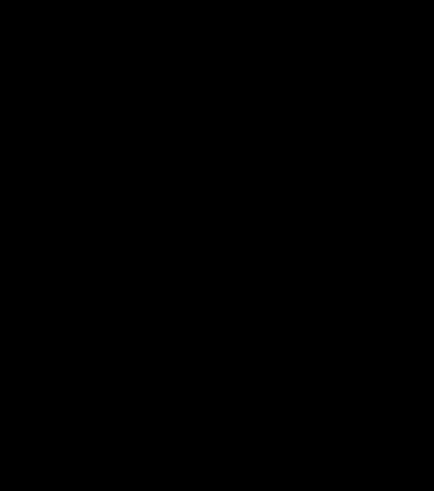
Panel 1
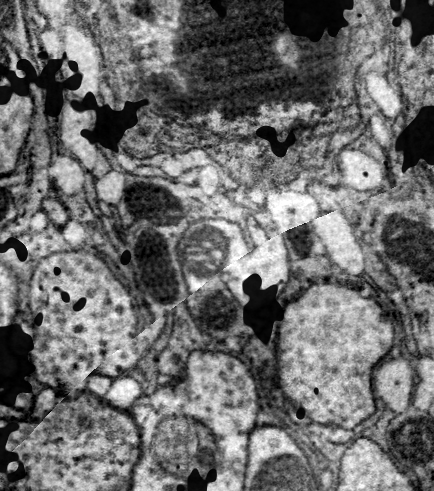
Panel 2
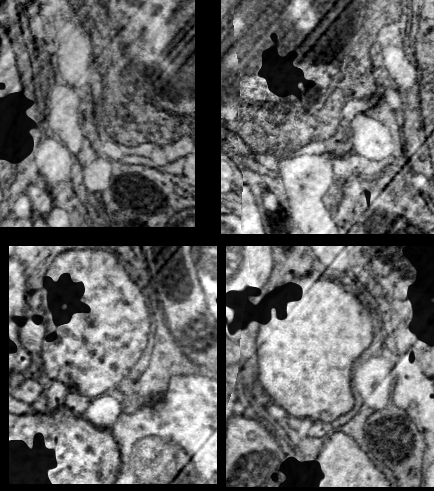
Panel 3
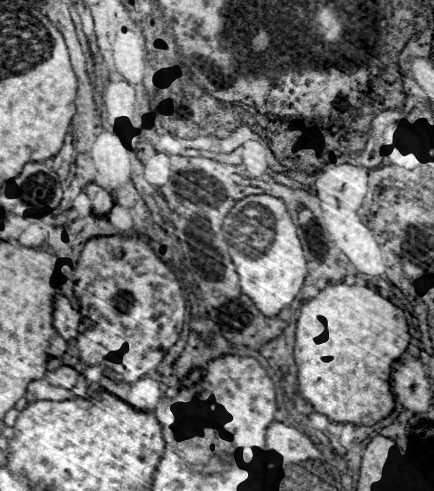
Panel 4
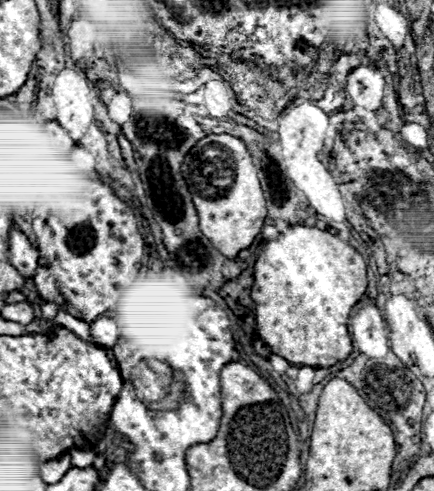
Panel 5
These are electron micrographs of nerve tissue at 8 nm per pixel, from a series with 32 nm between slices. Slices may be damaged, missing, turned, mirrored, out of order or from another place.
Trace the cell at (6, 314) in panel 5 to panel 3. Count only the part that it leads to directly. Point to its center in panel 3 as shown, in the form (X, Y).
(30, 392)

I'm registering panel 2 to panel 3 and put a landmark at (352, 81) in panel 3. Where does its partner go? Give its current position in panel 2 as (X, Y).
(337, 115)

